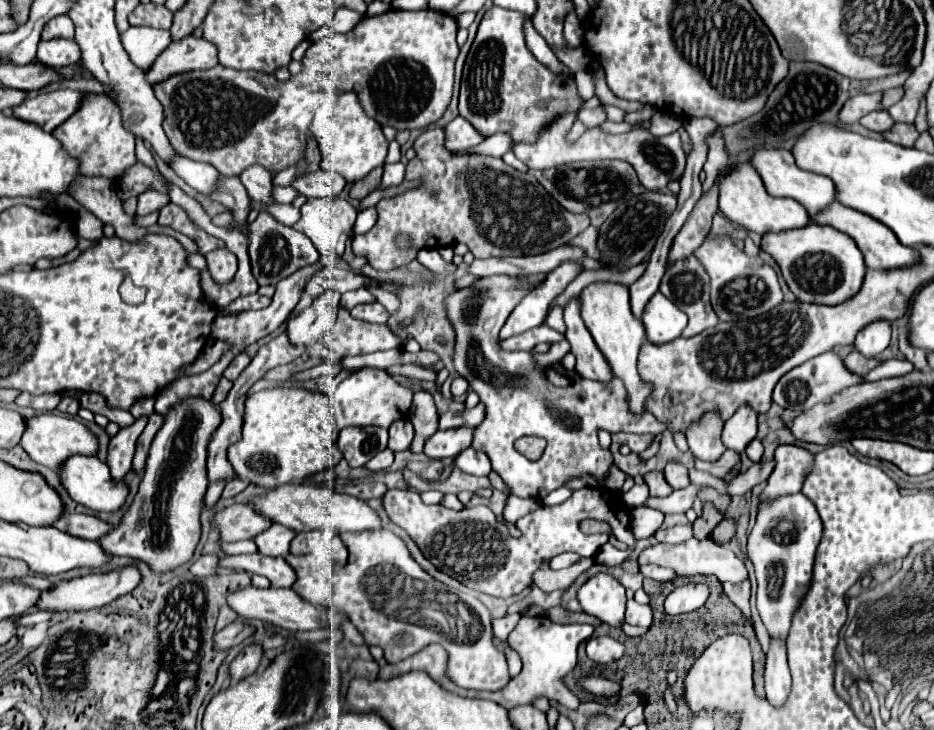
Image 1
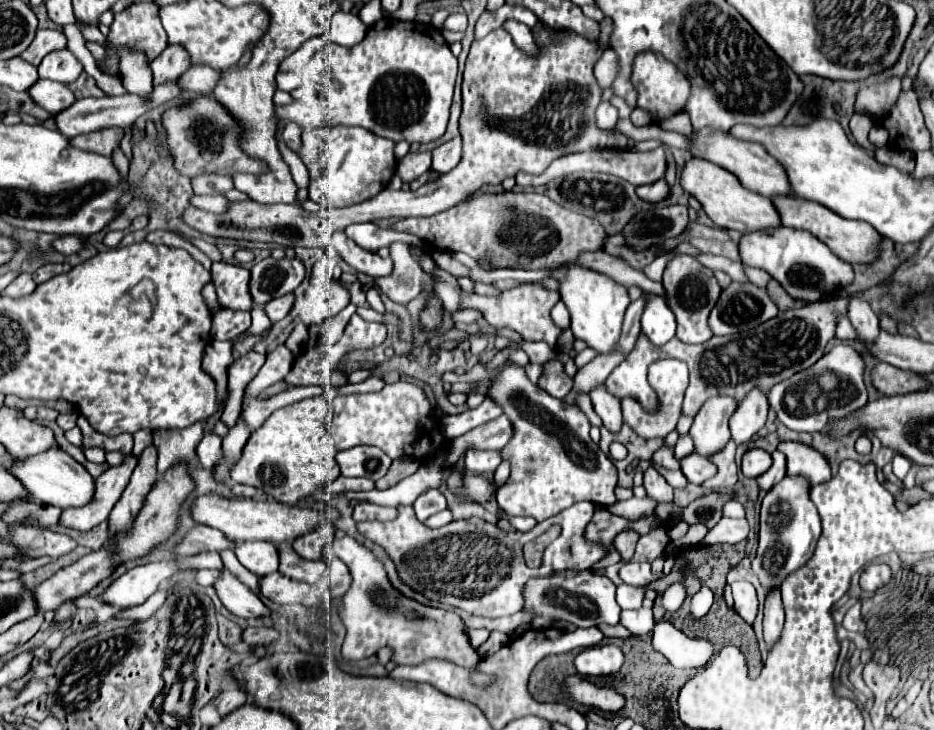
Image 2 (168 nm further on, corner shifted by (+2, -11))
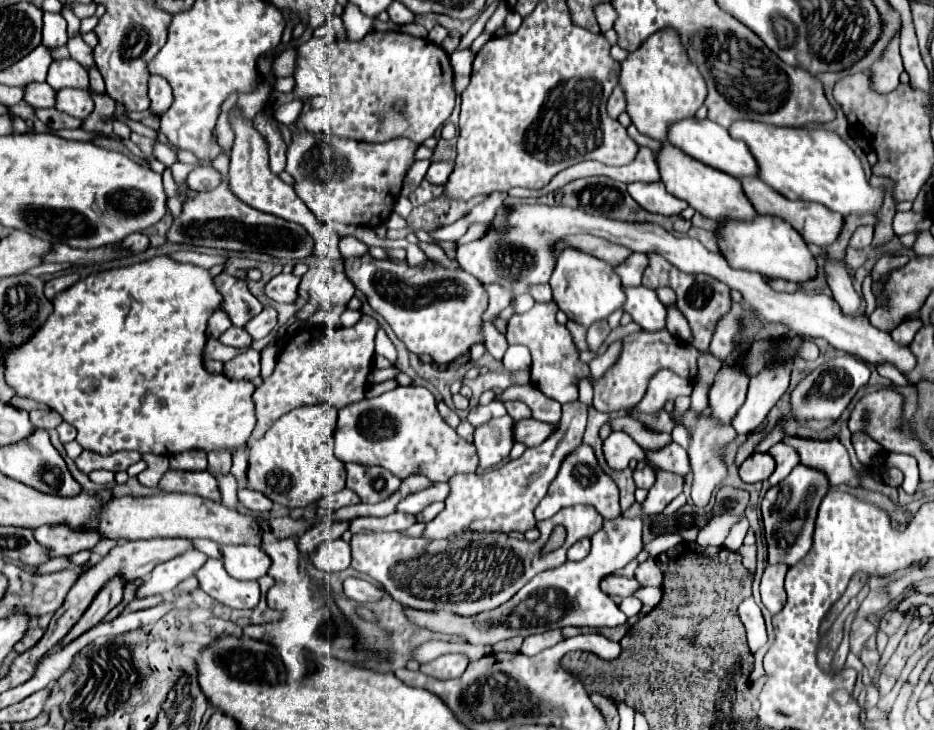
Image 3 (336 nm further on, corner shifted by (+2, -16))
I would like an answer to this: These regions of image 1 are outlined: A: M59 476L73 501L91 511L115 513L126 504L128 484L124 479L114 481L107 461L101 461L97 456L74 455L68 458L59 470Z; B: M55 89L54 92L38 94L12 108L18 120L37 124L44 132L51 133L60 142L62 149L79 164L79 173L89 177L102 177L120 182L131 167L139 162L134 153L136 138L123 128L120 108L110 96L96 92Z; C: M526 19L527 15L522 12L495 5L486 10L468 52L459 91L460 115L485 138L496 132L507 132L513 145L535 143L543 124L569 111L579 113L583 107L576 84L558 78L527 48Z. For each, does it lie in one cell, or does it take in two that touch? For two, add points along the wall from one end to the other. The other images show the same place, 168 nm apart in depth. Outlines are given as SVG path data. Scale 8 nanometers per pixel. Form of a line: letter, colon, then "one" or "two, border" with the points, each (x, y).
A: one
B: two, border (83, 92), (80, 105), (76, 110), (50, 132)
C: one

